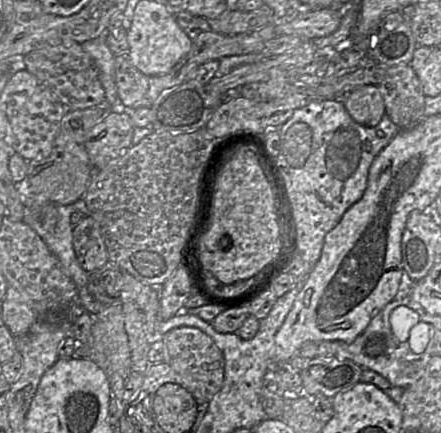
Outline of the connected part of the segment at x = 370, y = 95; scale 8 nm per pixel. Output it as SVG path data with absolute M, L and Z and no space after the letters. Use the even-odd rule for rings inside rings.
M363 85L338 95L351 118L364 127L376 126L385 114L383 97L376 85Z

